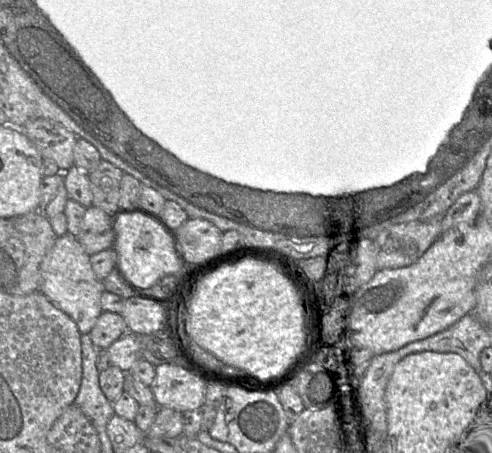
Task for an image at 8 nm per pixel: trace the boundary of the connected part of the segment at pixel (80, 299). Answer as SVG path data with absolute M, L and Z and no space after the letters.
M64 234L57 238L41 265L40 292L73 319L81 334L90 333L103 312L100 300L104 288L92 269L90 257L76 237Z

